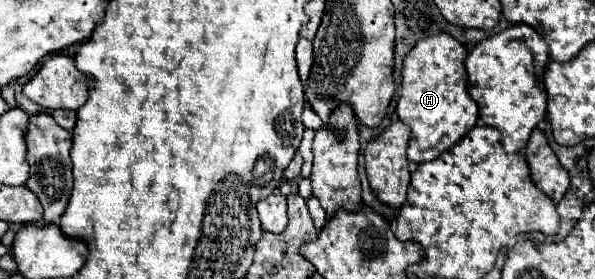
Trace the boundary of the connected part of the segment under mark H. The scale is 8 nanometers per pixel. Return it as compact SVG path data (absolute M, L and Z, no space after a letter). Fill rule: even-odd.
M441 33L417 41L417 45L403 59L401 93L395 111L397 117L411 129L411 141L407 147L409 161L425 163L437 159L475 127L479 109L467 93L465 57L465 47L451 35Z

